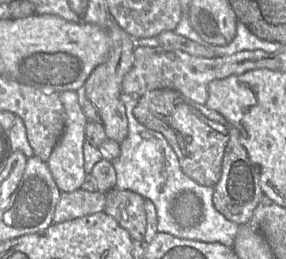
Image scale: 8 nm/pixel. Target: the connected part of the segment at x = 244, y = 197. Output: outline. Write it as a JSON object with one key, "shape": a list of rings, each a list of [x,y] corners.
{"shape":[[[229,126],[229,139],[222,160],[222,173],[214,186],[213,205],[228,220],[244,225],[249,222],[255,207],[262,198],[263,191],[259,185],[259,171],[249,159],[245,147],[239,141],[239,131]]]}

